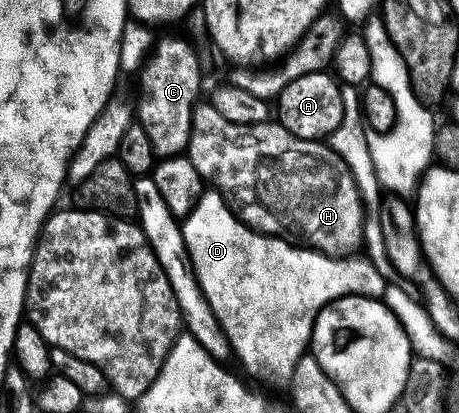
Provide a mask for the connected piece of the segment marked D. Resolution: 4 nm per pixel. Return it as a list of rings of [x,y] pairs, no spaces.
[[[203,193],[197,208],[181,223],[194,275],[230,342],[233,356],[242,361],[243,368],[252,377],[270,386],[286,386],[293,380],[302,357],[311,349],[314,325],[322,315],[322,309],[338,298],[361,295],[362,288],[368,284],[369,269],[358,256],[327,256],[313,248],[303,248],[293,241],[267,236],[243,219],[242,223],[230,211],[231,203],[221,193],[213,193]]]

